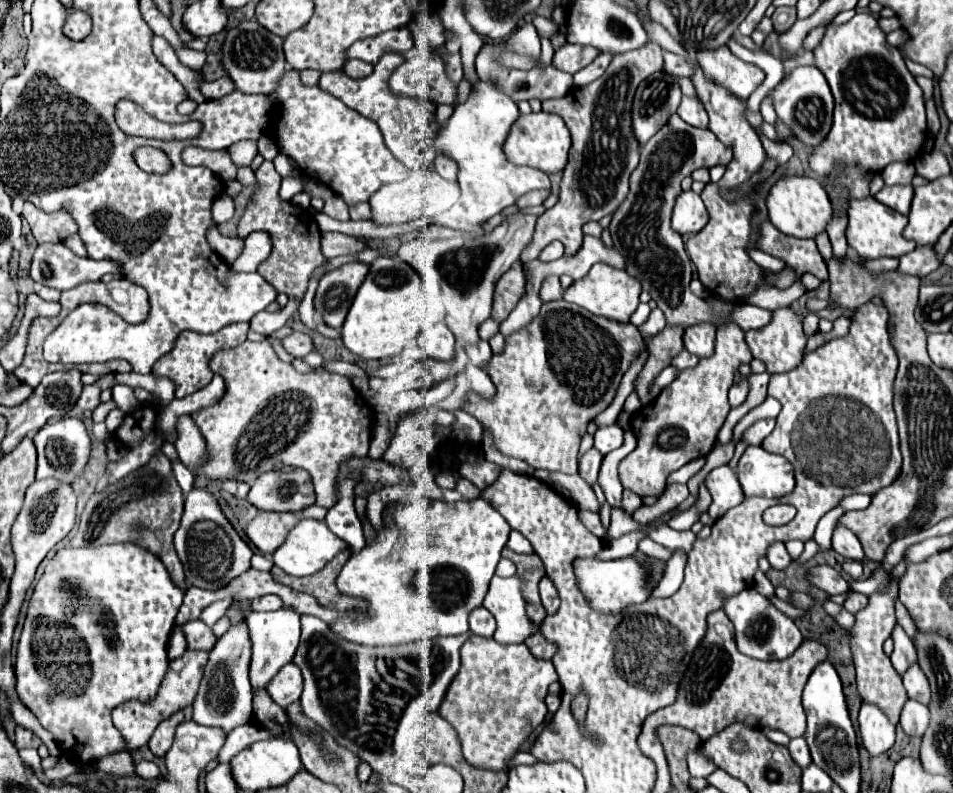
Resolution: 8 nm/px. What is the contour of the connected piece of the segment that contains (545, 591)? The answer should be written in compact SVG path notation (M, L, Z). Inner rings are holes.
M544 577L540 581L540 597L542 597L542 603L546 607L546 613L554 615L558 611L558 607L560 607L560 597L558 597L558 591L556 591L550 577Z

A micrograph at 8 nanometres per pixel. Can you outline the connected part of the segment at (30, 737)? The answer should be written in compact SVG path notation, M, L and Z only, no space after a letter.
M16 727L16 741L14 741L14 745L16 745L16 749L24 749L24 747L38 749L40 747L40 739L34 733L30 733L30 731L22 729L22 727Z

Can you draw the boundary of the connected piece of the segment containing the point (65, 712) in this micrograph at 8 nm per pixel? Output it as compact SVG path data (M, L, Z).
M132 541L88 549L62 547L48 561L28 603L14 671L22 703L56 737L62 755L80 763L94 763L120 751L138 751L126 745L112 725L110 713L120 703L132 699L148 703L156 697L170 667L168 637L182 599L184 589L172 581L158 555Z

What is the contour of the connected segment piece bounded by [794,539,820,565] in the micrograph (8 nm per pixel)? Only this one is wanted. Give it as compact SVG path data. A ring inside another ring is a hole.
M811 539L805 543L802 555L796 559L794 563L796 563L796 565L804 565L804 563L814 557L818 551L820 552L820 547L813 539Z

